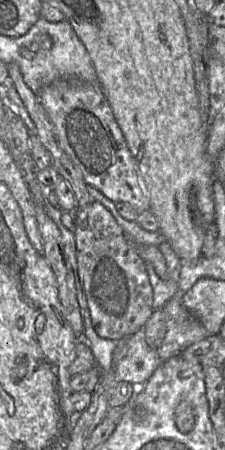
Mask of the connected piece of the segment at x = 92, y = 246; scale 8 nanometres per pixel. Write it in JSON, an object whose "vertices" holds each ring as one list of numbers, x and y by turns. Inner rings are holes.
{"vertices":[[99,202,77,207,76,249,81,286,95,332,119,340,144,329,153,313,153,291,145,262,135,251,110,211]]}

